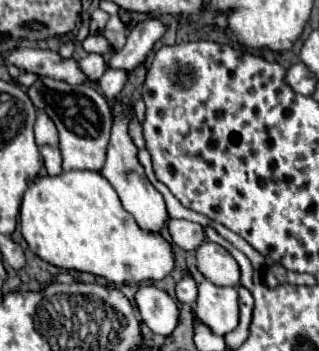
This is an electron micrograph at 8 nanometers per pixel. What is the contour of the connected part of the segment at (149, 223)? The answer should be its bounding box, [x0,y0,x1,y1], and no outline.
[99,101,167,233]

